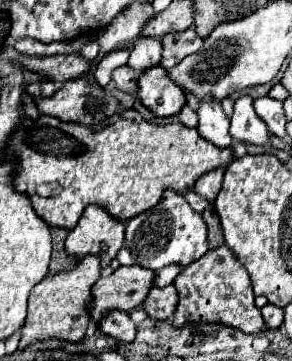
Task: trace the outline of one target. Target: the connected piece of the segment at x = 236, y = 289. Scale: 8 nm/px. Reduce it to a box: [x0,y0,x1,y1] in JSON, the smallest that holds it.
[172,244,264,334]

